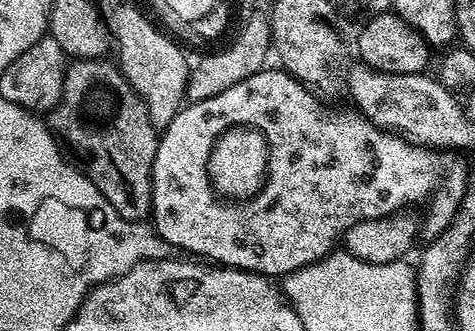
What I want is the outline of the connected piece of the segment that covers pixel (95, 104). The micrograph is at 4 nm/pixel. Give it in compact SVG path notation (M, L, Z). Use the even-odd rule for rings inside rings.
M105 57L79 58L67 65L62 95L57 106L49 111L48 125L82 173L88 176L88 180L92 180L92 184L96 184L104 200L108 200L108 204L112 204L112 208L116 208L124 220L140 222L151 217L152 164L160 132L150 123L144 100L132 88L132 84L128 84L121 69L113 61L106 61L110 60Z

